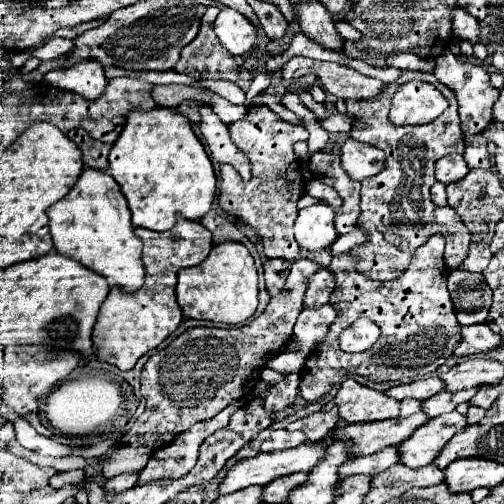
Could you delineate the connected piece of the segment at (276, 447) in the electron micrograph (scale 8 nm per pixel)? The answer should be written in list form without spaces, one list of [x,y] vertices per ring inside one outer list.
[[[278,429],[272,431],[272,435],[262,443],[260,451],[284,451],[284,449],[294,449],[298,445],[306,443],[304,433],[300,431],[286,431],[286,429]]]

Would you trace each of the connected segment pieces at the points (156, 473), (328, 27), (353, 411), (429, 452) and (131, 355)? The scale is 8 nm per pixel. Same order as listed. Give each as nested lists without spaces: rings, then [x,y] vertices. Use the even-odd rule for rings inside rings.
[[[228,405],[214,419],[200,421],[200,423],[192,425],[188,431],[176,435],[172,445],[164,447],[164,449],[156,451],[156,455],[152,455],[148,465],[140,471],[138,483],[148,483],[148,481],[162,479],[162,477],[184,477],[196,465],[200,443],[208,435],[212,435],[216,429],[226,427],[230,415],[236,409],[238,409],[236,405]]]
[[[306,1],[306,3],[298,3],[298,23],[302,27],[302,33],[322,45],[324,49],[332,49],[336,53],[342,51],[342,37],[336,33],[334,29],[334,21],[330,19],[330,13],[324,9],[324,5],[320,5],[318,1]]]
[[[346,379],[328,407],[340,409],[340,419],[346,423],[372,423],[394,419],[400,413],[400,401],[388,399],[382,391],[358,385],[354,379]]]
[[[458,411],[428,419],[422,427],[418,427],[408,439],[404,439],[398,445],[400,463],[412,469],[430,465],[432,459],[452,439],[452,435],[462,431],[464,427],[466,427],[466,417],[460,415]]]
[[[178,219],[176,227],[166,233],[154,233],[136,229],[136,235],[144,241],[142,261],[146,265],[146,283],[138,295],[112,289],[106,297],[100,315],[92,329],[92,345],[98,361],[116,365],[120,371],[134,369],[136,361],[156,349],[168,335],[172,335],[182,323],[182,309],[176,303],[174,287],[180,269],[200,265],[212,249],[212,233],[198,221]]]

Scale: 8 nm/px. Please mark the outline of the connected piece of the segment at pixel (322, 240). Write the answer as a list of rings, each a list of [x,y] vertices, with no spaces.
[[[318,203],[302,209],[294,221],[294,237],[306,251],[326,251],[338,239],[332,207],[328,203]]]

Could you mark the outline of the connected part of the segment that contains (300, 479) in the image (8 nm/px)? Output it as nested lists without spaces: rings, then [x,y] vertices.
[[[292,473],[280,479],[274,479],[268,485],[264,485],[262,499],[266,503],[284,503],[288,497],[288,491],[296,489],[300,483],[304,483],[304,479],[306,479],[306,473]]]

